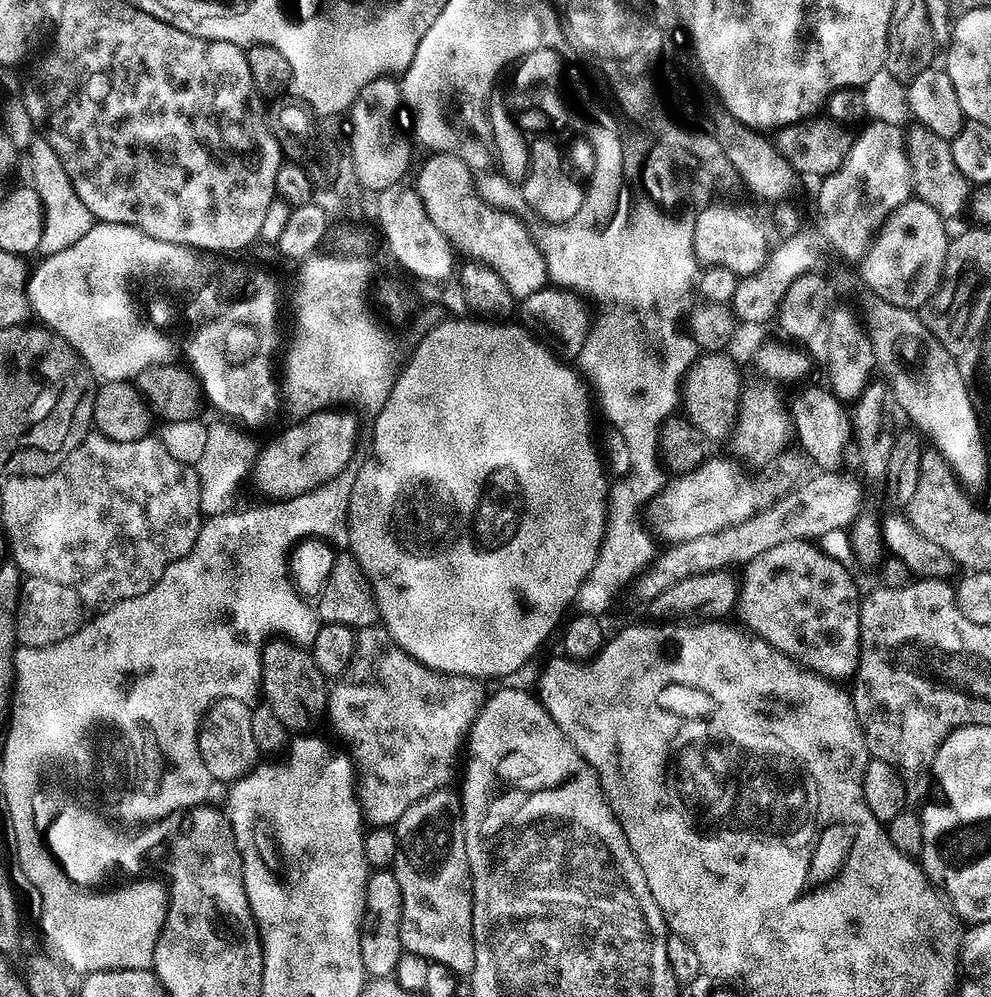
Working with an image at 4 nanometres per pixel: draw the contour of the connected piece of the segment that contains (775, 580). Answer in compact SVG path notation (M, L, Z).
M807 540L782 542L747 565L738 590L739 623L774 650L837 682L855 677L860 661L860 605L852 576Z

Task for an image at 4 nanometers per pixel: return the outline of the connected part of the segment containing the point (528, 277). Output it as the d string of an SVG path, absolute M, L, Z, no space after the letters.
M438 152L429 155L429 160L420 168L416 176L414 187L418 198L422 200L422 206L426 208L426 214L438 230L442 230L448 243L452 245L457 253L460 252L468 260L477 260L479 264L490 266L498 278L506 284L506 290L510 290L513 301L525 300L530 294L542 290L548 283L548 271L544 255L538 250L538 246L532 237L532 229L521 217L509 212L506 208L495 208L486 203L476 189L476 178L472 169L462 162L462 158L450 155L449 152Z

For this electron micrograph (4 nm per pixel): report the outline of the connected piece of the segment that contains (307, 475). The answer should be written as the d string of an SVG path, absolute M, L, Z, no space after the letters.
M344 410L307 413L305 418L300 418L297 424L290 425L277 440L272 441L261 458L259 455L254 464L254 480L256 476L261 490L268 495L265 497L273 501L289 500L315 488L331 485L339 472L347 470L356 452L360 424L356 421L355 411L340 411Z

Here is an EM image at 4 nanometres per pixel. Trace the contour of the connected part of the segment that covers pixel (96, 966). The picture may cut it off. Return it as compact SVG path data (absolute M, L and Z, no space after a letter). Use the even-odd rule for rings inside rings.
M75 888L68 896L52 896L52 904L38 904L40 932L49 953L55 956L69 973L87 974L106 972L113 968L122 970L151 969L154 962L154 946L168 917L168 894L157 889L124 888L106 895L82 892Z

